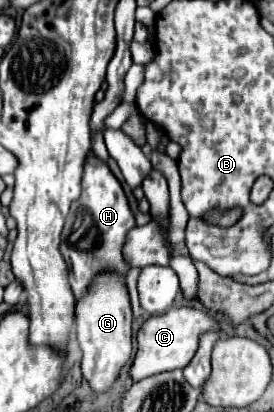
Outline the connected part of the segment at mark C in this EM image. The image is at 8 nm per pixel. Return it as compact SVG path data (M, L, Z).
M172 307L172 309L168 309L168 313L148 317L136 333L138 351L128 369L132 381L140 381L140 379L146 379L148 375L186 367L198 349L200 333L216 331L216 329L218 329L216 319L208 311L200 311L194 307Z

